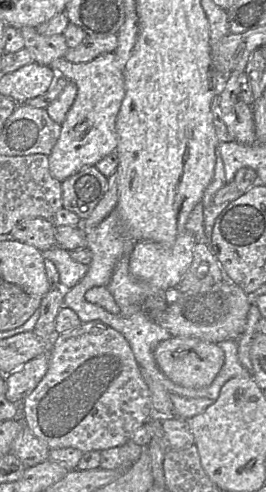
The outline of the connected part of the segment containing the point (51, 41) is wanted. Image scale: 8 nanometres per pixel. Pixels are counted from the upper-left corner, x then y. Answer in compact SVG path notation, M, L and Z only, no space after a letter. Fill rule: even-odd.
M26 26L19 29L24 45L30 51L36 63L48 66L52 61L58 58L64 58L68 50L63 34L52 36L42 35L37 28Z

